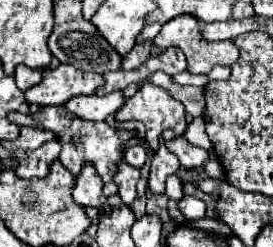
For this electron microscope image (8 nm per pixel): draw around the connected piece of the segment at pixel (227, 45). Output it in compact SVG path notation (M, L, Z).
M178 16L162 26L154 44L162 50L176 46L184 52L190 74L208 74L216 64L232 66L238 60L238 48L232 40L208 42L200 34L200 24L194 16Z

